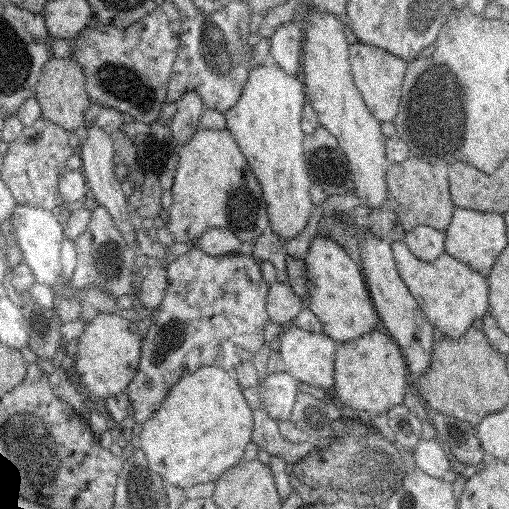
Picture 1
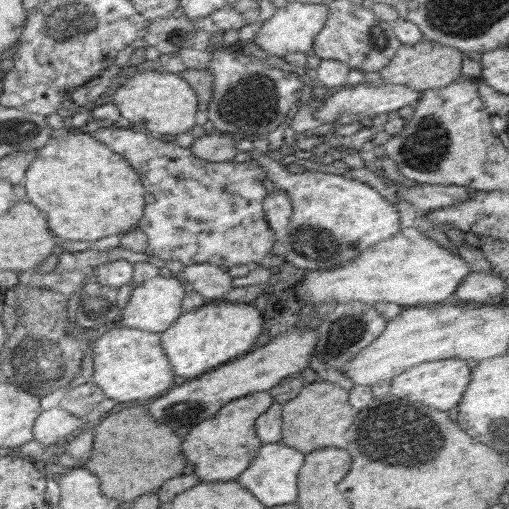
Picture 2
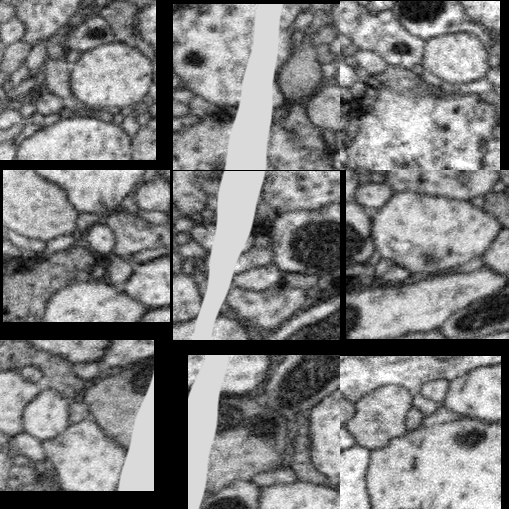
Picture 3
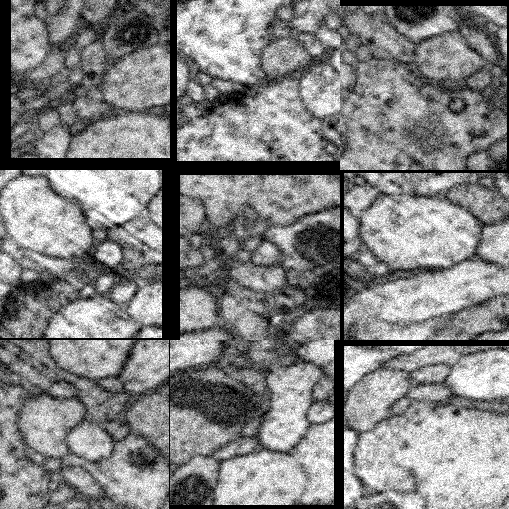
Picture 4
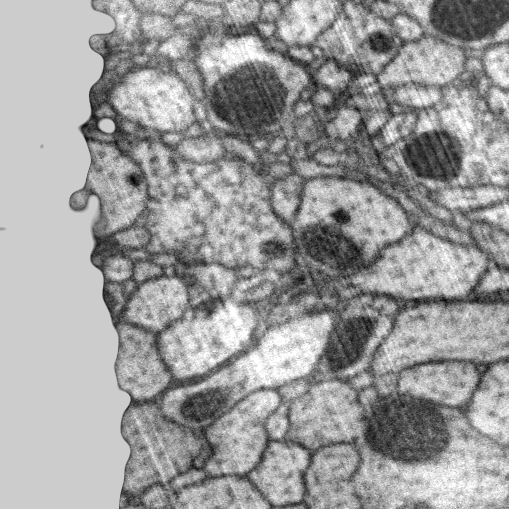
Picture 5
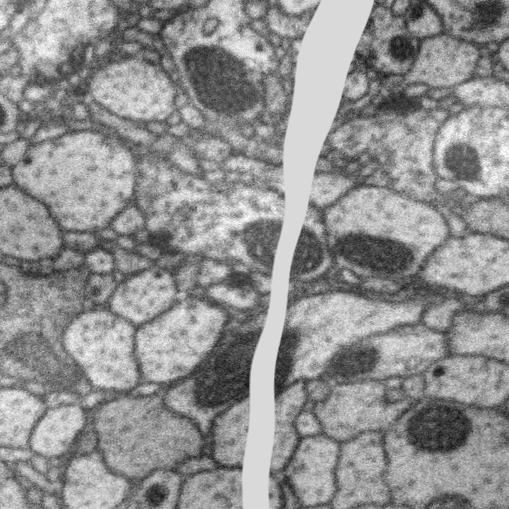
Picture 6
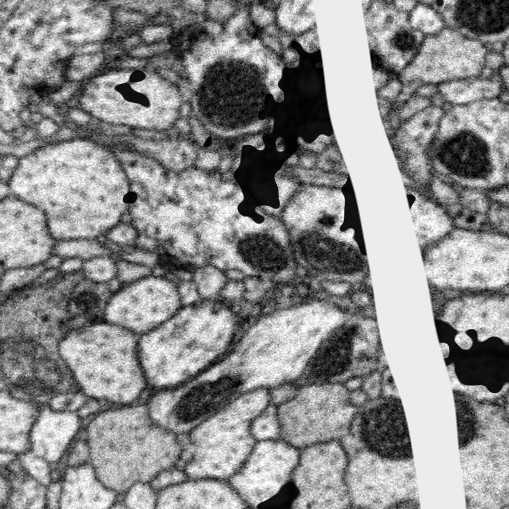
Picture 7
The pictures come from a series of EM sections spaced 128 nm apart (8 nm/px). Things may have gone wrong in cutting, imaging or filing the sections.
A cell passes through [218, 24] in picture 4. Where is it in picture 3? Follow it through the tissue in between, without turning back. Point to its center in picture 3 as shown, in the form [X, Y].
[213, 47]

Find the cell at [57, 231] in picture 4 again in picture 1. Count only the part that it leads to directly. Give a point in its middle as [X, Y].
[247, 493]

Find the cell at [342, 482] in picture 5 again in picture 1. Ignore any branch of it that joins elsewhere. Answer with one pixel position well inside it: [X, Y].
[470, 186]

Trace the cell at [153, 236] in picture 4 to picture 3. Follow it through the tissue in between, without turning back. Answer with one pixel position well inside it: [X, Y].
[132, 234]

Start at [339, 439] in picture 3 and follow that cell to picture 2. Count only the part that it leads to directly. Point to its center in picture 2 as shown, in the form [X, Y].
[220, 450]

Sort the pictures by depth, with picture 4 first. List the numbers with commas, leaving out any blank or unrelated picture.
4, 3, 6, 7, 5, 2, 1

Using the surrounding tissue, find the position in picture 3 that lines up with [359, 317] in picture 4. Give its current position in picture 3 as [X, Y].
[377, 316]

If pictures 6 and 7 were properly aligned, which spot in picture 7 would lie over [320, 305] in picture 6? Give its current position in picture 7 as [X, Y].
[301, 307]

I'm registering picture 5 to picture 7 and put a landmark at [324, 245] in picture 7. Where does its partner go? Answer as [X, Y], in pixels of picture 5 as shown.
[345, 241]

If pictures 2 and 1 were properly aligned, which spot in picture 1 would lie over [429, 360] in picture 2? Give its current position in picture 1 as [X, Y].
[355, 77]

